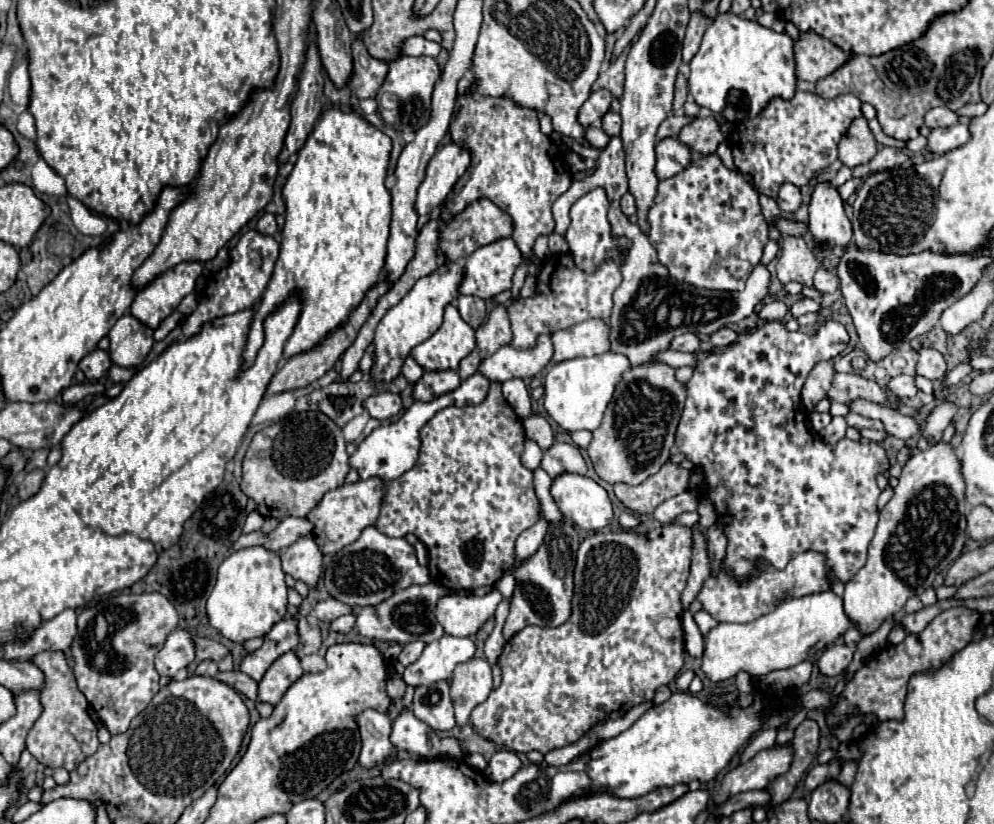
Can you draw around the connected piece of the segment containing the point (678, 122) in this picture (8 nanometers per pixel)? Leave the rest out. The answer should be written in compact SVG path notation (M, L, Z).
M668 115L668 117L662 121L660 129L658 129L658 139L676 137L678 131L680 131L684 125L692 123L692 121L694 121L694 119L688 117L688 115Z

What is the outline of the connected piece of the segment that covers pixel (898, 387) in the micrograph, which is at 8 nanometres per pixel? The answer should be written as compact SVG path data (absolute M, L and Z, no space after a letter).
M898 375L898 377L890 379L888 387L890 387L890 391L894 391L900 399L904 399L904 397L914 397L914 395L918 393L918 387L916 387L916 383L914 383L914 377L910 377L910 375Z

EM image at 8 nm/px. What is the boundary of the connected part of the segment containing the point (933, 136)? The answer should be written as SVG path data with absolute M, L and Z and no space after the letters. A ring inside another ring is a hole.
M956 123L952 127L940 127L940 129L932 129L932 133L928 135L928 149L934 155L944 155L952 149L958 149L962 145L966 145L970 141L970 129L968 125Z

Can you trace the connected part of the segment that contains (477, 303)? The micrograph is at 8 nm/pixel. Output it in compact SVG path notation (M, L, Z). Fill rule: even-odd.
M460 295L458 297L458 311L462 315L462 319L472 325L474 329L484 321L486 317L486 305L484 305L484 299L480 297L466 297L466 295Z

